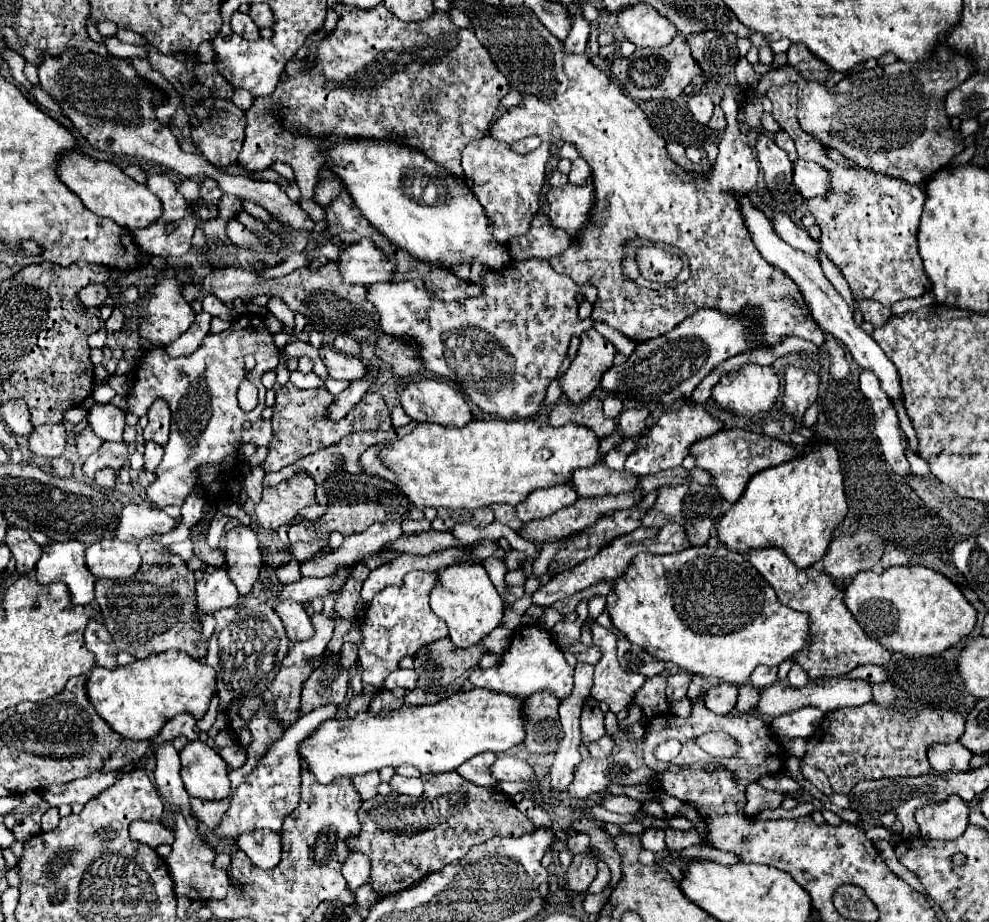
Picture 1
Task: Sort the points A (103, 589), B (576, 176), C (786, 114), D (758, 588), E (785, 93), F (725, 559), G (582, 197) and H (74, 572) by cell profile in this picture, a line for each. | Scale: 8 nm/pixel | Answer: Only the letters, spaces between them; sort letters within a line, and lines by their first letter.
A
B
C E
D F
G
H

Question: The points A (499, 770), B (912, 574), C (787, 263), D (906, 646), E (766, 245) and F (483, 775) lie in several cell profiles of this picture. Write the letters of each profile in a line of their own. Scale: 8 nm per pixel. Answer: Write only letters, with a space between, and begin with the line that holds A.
A
B D
C E
F

